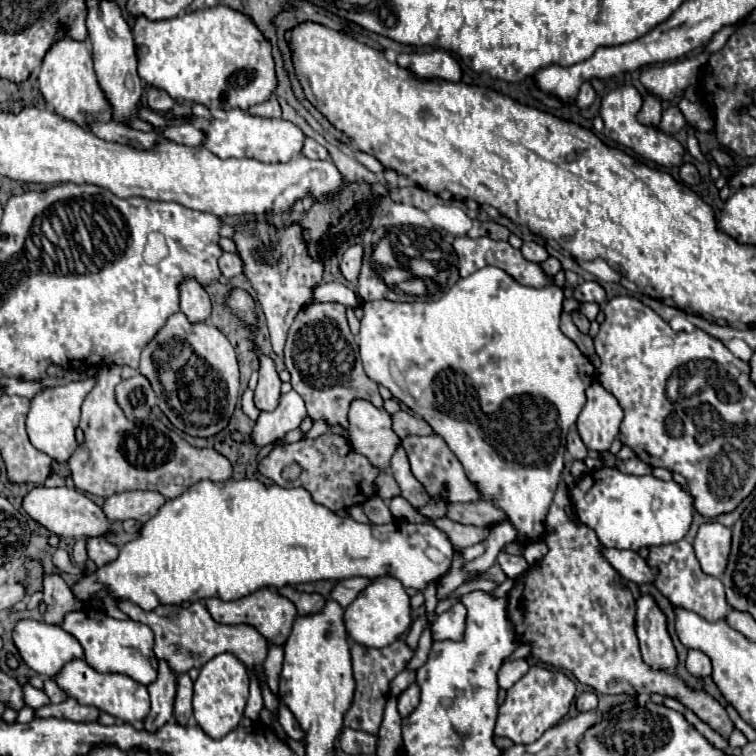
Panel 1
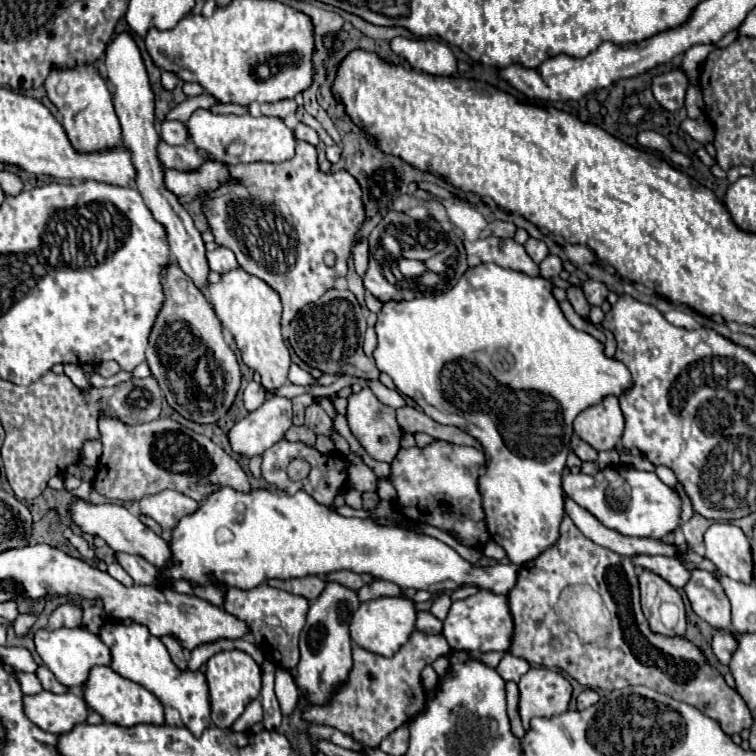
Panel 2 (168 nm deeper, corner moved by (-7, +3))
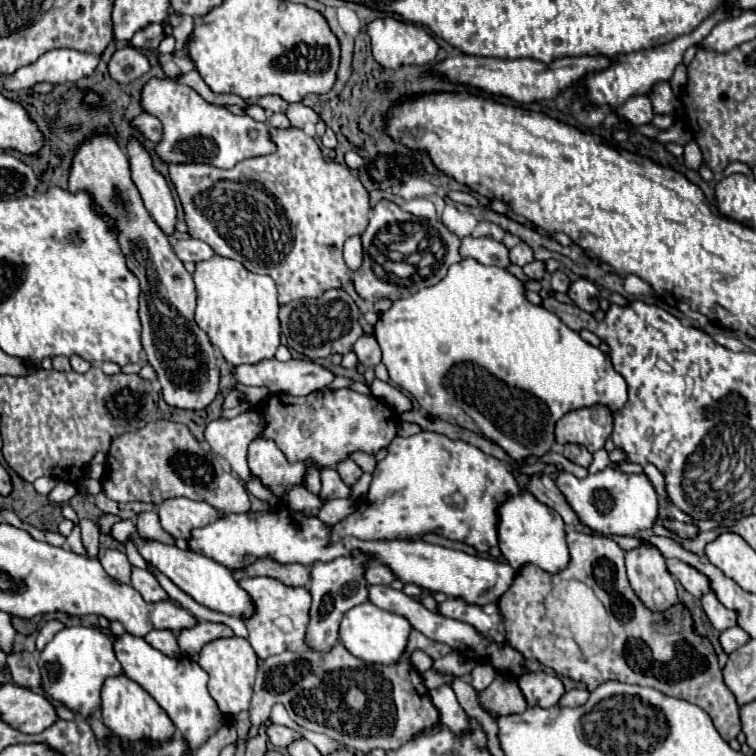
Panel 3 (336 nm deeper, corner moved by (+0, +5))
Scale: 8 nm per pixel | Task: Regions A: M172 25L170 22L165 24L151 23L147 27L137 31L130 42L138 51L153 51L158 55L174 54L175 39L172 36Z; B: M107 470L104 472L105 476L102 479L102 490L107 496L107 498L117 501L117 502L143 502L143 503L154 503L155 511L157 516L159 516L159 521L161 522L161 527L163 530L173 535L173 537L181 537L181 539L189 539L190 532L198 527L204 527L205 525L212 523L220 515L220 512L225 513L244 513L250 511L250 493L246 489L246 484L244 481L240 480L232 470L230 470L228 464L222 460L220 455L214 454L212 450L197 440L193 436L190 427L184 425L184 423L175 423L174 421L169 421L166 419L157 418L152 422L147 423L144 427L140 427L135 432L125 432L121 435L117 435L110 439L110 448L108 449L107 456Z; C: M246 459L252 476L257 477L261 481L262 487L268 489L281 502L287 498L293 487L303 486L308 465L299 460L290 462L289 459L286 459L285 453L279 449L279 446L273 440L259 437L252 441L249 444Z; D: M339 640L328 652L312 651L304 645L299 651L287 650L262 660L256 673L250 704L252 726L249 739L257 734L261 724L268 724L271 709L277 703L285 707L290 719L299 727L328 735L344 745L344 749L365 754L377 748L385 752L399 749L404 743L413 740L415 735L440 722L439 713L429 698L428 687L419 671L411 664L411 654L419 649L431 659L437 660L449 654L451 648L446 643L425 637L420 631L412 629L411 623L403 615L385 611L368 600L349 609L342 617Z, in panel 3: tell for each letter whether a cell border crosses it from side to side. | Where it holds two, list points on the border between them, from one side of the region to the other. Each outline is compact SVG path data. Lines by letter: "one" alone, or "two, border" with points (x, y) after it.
A: two, border (164, 24), (164, 36), (156, 49), (157, 52)
B: two, border (155, 504), (172, 496), (185, 496), (194, 500), (204, 500), (220, 511)
C: one
D: two, border (412, 629), (400, 657), (389, 664), (366, 662), (352, 654), (340, 641)

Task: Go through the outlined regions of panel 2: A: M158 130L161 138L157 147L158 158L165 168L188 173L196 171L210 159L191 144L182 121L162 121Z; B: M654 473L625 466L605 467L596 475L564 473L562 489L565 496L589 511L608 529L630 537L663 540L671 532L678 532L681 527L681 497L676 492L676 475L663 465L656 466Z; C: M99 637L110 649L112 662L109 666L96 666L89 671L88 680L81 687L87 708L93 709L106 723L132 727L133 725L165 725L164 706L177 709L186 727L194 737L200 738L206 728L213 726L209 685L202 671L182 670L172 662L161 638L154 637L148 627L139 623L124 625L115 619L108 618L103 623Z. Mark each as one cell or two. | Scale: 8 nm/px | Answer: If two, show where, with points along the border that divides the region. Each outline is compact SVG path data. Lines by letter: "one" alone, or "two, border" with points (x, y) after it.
A: two, border (161, 140), (173, 145), (191, 145)
B: two, border (655, 472), (664, 482), (675, 492)
C: two, border (109, 665), (115, 672), (147, 688), (163, 706)

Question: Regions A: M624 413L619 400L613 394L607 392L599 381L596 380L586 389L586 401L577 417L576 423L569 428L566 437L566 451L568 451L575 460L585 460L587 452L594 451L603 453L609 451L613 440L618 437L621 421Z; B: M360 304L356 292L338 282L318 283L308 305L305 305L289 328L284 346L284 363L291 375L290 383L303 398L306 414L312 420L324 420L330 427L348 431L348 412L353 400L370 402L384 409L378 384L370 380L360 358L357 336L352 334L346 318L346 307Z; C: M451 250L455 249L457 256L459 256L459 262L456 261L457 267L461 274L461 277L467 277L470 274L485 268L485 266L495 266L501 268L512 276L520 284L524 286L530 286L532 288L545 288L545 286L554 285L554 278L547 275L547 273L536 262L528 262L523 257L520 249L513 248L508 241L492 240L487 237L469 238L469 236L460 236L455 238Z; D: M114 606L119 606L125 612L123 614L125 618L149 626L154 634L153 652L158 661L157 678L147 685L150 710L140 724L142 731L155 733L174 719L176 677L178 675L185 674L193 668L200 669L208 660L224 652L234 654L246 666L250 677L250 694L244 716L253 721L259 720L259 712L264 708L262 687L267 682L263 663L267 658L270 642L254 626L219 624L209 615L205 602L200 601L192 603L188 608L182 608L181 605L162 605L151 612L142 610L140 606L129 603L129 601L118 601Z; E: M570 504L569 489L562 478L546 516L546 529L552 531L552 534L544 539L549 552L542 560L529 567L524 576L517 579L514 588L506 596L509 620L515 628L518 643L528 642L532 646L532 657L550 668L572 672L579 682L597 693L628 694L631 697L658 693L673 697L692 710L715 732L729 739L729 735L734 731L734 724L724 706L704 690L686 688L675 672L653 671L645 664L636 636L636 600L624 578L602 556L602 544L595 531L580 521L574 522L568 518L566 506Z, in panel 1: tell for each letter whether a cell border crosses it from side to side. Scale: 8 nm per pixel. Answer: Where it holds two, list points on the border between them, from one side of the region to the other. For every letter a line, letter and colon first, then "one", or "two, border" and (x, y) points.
A: two, border (575, 424), (580, 439), (588, 450)
B: two, border (308, 304), (331, 301), (346, 306)
C: one
D: two, border (158, 661), (162, 659), (176, 676)
E: one

